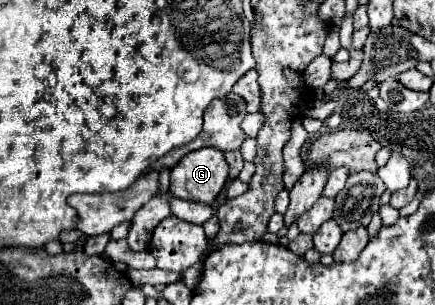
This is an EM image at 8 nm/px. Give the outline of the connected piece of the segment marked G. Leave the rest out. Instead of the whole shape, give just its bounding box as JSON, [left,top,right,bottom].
[171,149,229,205]

